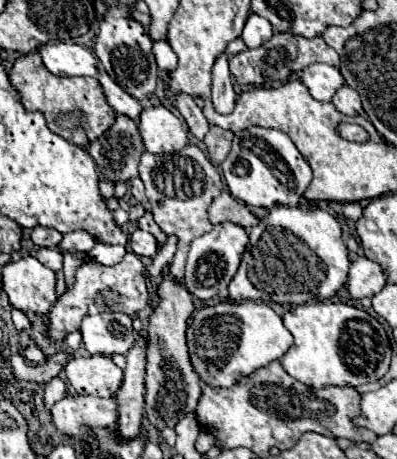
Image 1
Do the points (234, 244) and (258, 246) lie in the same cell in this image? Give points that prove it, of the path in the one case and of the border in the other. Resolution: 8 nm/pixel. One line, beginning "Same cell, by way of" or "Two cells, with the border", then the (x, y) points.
Two cells, with the border (246, 250), (247, 244), (249, 243), (248, 229)

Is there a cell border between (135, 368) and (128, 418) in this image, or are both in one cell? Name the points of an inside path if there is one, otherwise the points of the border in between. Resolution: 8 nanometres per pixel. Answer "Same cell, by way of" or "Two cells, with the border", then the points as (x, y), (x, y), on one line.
Same cell, by way of (137, 395)

